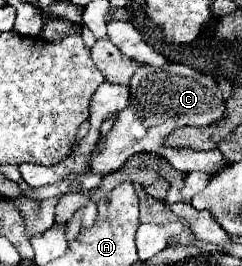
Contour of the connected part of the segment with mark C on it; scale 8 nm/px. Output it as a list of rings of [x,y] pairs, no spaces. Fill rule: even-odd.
[[[169,63],[163,67],[145,65],[137,69],[137,73],[129,81],[131,99],[125,111],[119,113],[113,129],[99,139],[99,151],[91,157],[89,173],[105,177],[123,167],[123,163],[135,153],[157,153],[165,157],[175,169],[183,173],[199,171],[199,165],[181,165],[175,161],[175,151],[165,145],[171,135],[171,127],[183,125],[211,125],[219,121],[225,113],[225,101],[221,97],[221,89],[215,79],[209,75],[201,75],[187,65]]]

